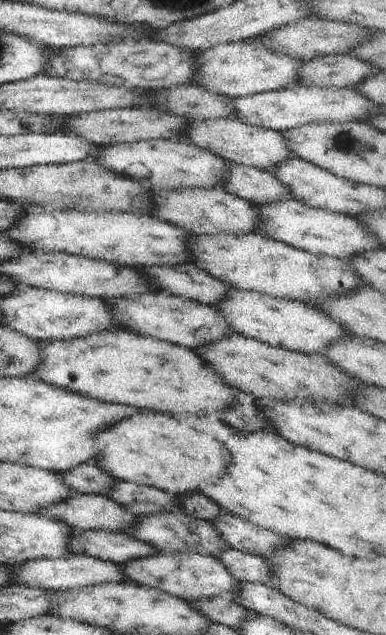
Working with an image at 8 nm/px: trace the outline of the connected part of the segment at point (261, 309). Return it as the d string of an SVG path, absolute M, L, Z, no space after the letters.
M228 287L226 296L218 307L223 311L227 323L238 334L258 339L273 347L282 347L304 354L323 353L331 342L347 334L318 306L299 300L279 299L259 292Z

